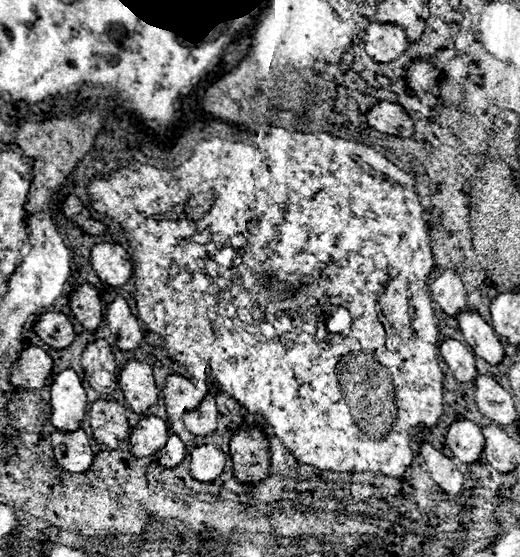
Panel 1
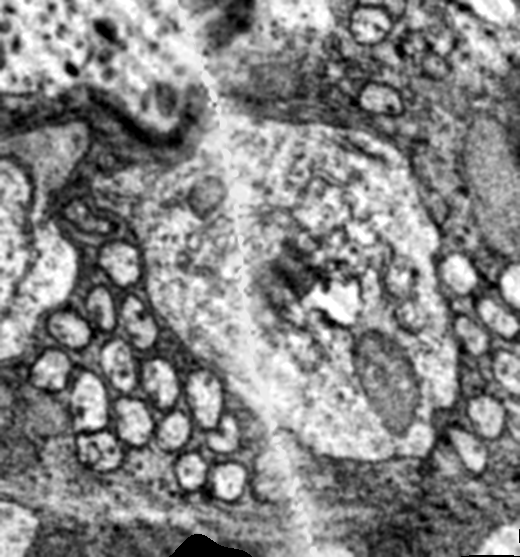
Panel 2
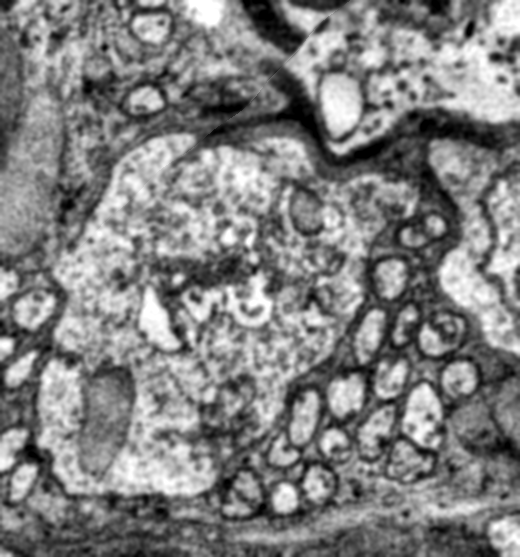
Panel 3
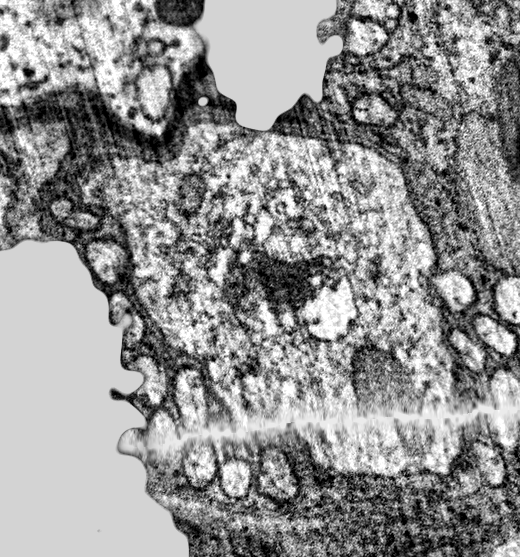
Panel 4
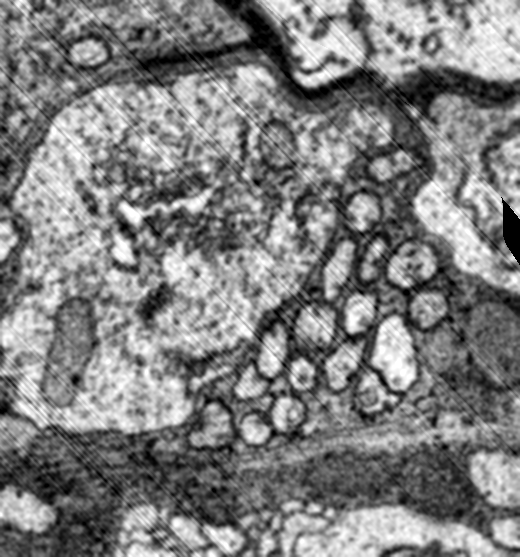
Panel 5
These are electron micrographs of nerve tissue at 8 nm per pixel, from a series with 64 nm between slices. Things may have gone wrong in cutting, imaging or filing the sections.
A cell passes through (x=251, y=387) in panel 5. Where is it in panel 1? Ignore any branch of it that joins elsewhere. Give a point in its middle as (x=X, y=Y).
(x=201, y=424)

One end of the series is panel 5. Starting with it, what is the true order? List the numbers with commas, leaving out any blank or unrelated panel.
5, 3, 4, 2, 1

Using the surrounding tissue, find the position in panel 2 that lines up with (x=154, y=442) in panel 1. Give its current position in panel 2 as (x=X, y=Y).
(x=180, y=432)

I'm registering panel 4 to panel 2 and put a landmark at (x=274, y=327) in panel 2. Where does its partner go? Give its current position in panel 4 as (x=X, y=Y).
(x=268, y=336)

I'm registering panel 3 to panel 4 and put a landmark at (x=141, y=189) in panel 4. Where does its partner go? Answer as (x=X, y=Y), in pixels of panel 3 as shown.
(x=355, y=200)

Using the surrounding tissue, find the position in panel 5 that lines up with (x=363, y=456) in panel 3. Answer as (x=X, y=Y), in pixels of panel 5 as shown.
(x=331, y=383)

